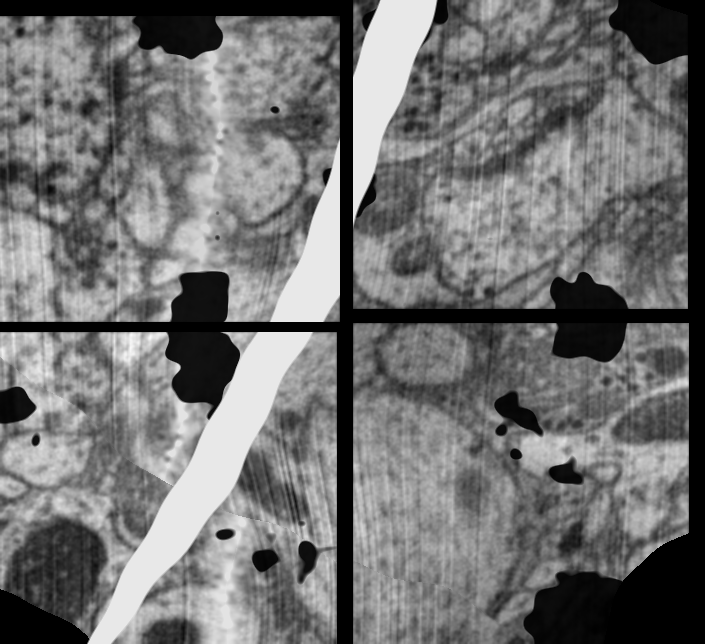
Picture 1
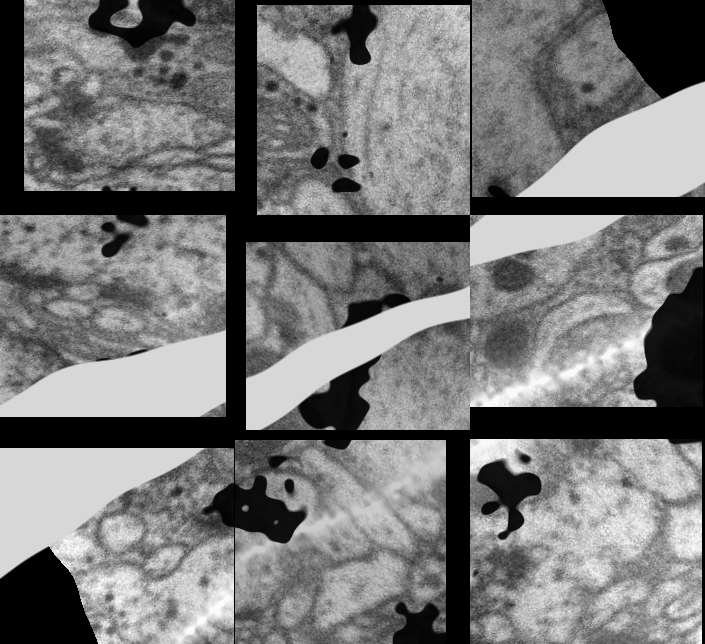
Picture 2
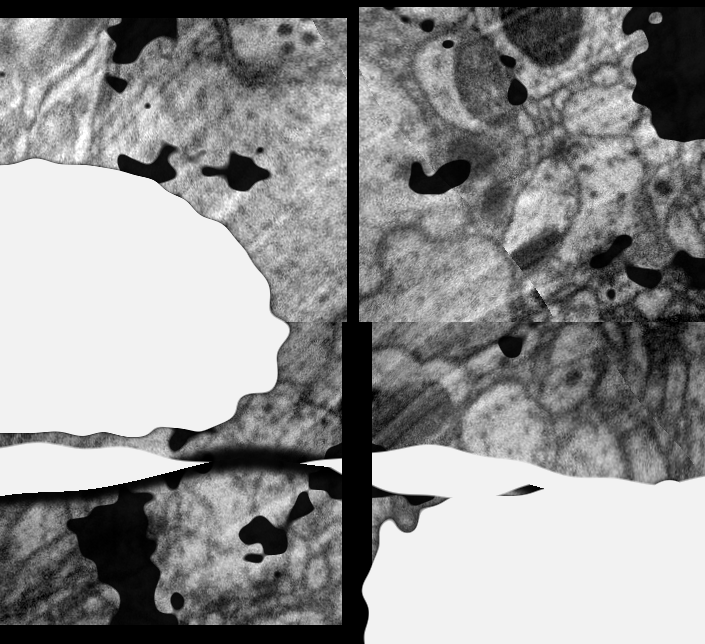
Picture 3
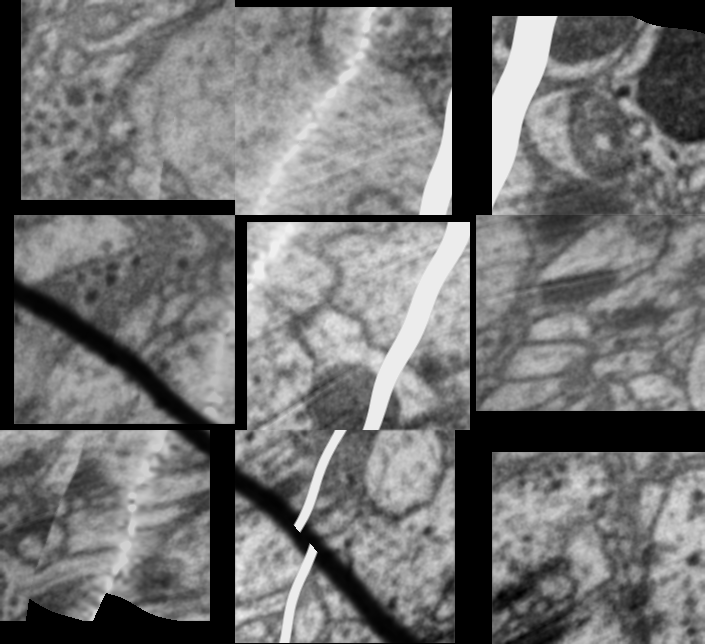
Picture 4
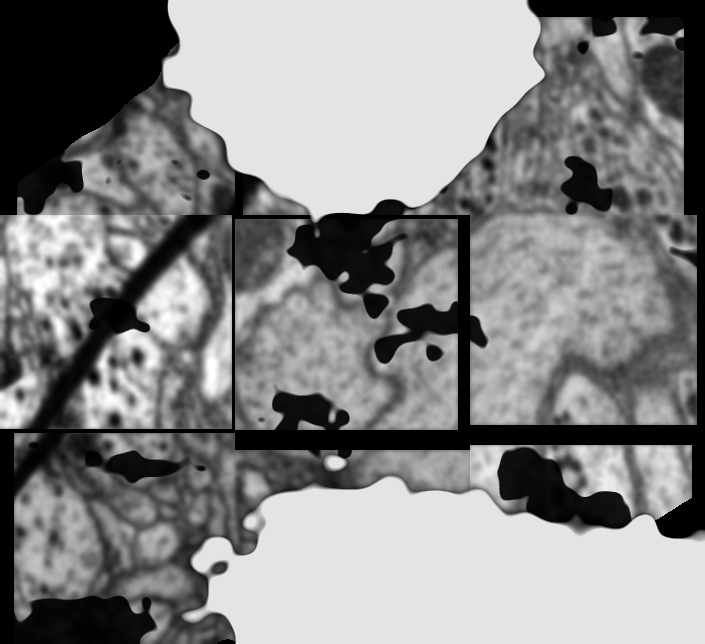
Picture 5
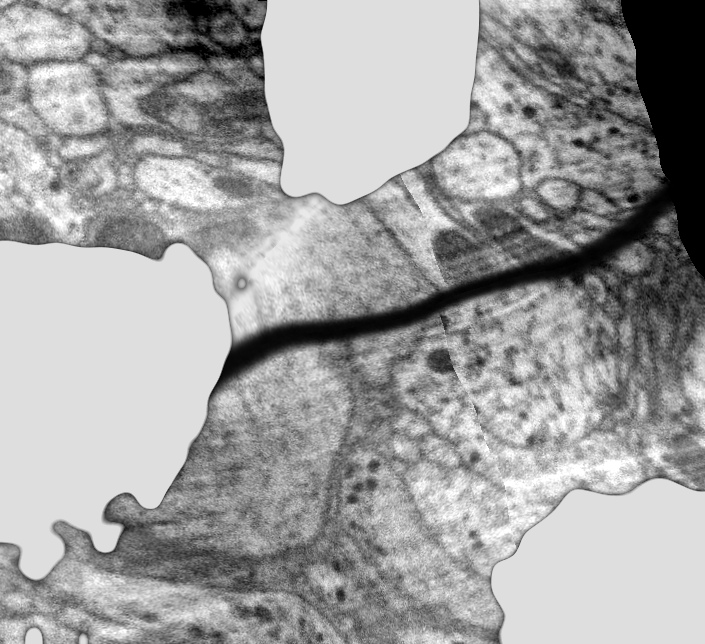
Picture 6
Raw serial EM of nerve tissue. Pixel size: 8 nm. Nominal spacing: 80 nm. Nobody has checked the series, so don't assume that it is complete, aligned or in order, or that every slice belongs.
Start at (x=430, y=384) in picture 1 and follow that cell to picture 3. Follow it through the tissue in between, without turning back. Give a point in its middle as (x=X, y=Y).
(x=301, y=350)

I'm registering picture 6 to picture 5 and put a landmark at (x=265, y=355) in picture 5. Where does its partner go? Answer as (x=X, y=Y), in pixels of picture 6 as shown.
(x=393, y=273)

